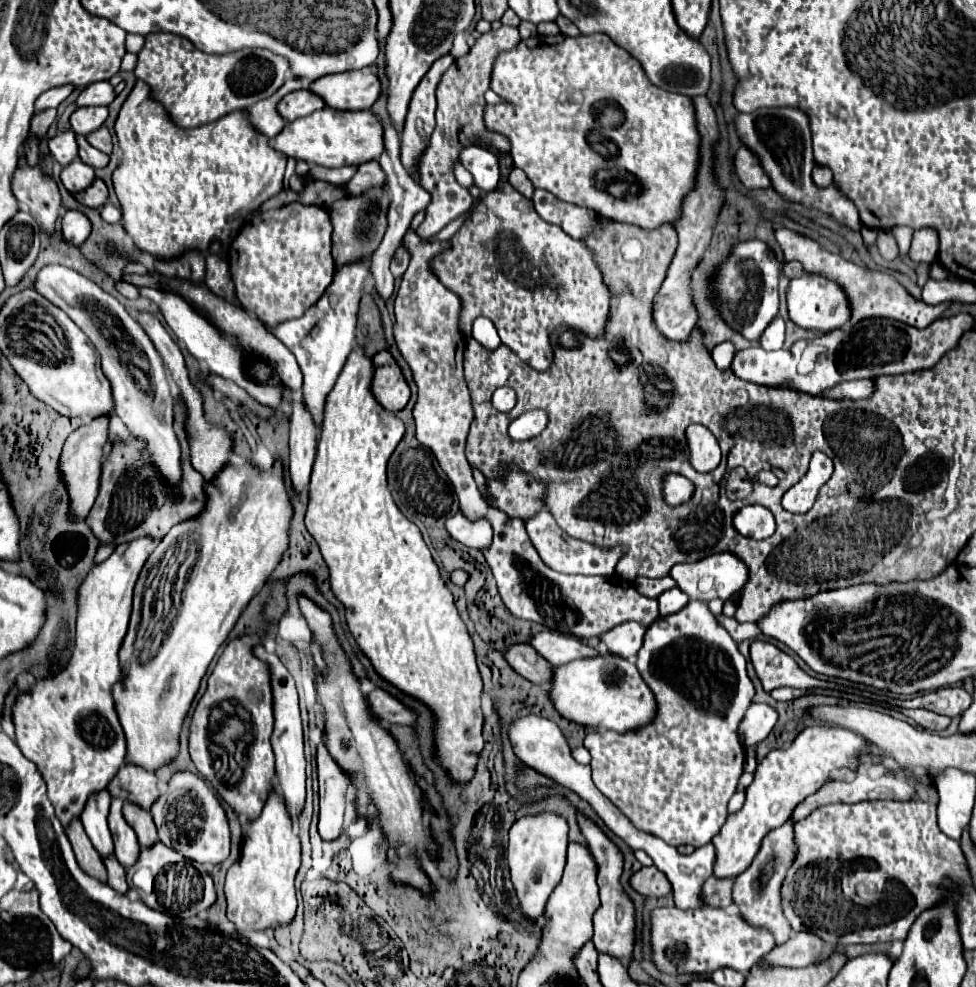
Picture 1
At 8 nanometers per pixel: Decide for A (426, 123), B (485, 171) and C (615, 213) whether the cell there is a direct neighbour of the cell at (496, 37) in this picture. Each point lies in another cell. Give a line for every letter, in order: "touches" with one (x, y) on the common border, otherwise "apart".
A: touches (435, 121)
B: touches (462, 150)
C: touches (496, 131)

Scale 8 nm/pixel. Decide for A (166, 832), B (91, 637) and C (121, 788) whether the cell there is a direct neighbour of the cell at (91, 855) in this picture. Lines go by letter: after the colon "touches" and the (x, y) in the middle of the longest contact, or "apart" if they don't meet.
A: apart
B: touches (71, 822)
C: apart

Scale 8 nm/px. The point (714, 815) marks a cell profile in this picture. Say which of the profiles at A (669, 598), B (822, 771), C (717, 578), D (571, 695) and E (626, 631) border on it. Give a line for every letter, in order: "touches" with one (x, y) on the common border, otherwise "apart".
A: touches (676, 611)
B: touches (719, 828)
C: touches (698, 600)
D: touches (645, 724)
E: touches (642, 644)

